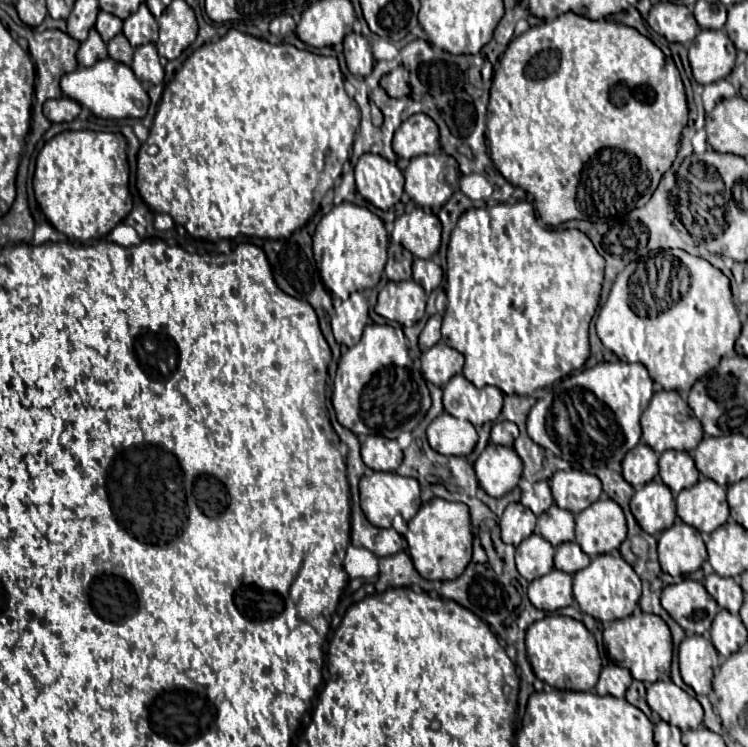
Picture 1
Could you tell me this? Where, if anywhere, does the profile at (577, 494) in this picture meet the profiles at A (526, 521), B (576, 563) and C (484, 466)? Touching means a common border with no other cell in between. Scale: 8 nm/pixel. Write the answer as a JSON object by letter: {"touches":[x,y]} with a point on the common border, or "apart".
{"A":"apart","B":"apart","C":"apart"}

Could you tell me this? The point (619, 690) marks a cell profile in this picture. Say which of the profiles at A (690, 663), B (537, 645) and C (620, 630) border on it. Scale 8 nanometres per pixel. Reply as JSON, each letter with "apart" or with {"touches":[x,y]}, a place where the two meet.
{"A":"apart","B":{"touches":[598,678]},"C":{"touches":[623,667]}}

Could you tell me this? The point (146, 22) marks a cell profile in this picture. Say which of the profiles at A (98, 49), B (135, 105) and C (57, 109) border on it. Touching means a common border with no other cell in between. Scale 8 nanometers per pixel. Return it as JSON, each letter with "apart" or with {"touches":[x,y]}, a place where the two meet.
{"A":"apart","B":"apart","C":"apart"}

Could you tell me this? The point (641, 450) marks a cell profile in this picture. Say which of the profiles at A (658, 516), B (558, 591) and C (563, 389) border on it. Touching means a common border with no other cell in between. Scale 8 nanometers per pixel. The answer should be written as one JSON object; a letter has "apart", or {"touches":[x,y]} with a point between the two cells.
{"A":{"touches":[646,483]},"B":"apart","C":{"touches":[630,449]}}

